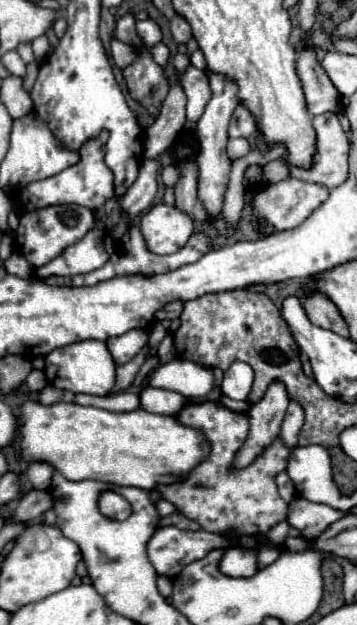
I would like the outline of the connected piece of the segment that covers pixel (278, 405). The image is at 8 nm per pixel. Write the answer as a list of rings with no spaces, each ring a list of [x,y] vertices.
[[[275,379],[267,387],[263,399],[259,403],[253,403],[247,413],[251,429],[245,445],[239,449],[235,457],[235,467],[247,467],[267,445],[271,445],[271,441],[279,435],[279,427],[283,423],[287,405],[287,389],[279,379]]]

